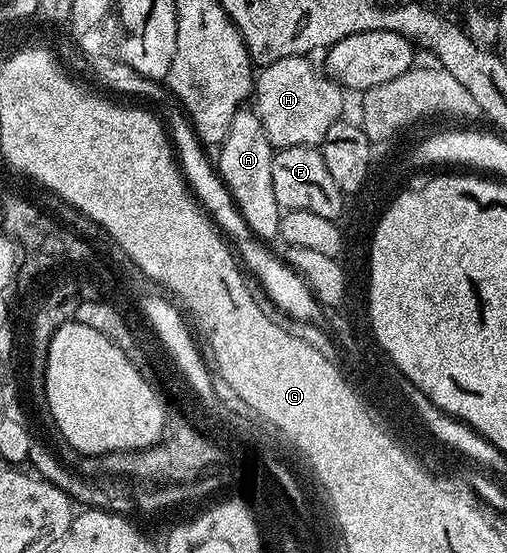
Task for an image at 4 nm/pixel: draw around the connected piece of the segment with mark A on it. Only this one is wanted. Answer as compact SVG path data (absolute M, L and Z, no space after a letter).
M240 109L235 113L225 138L221 140L216 151L217 173L227 185L243 221L258 239L276 240L282 209L275 201L275 195L271 190L271 161L275 148L263 133L262 125L257 120L256 110Z

